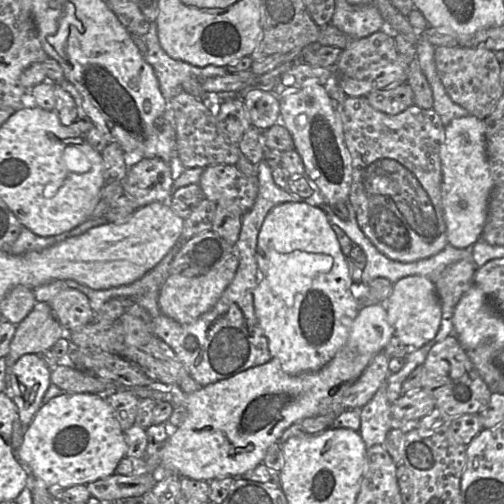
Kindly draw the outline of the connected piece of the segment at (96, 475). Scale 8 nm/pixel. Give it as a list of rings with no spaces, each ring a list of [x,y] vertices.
[[[63,393],[50,399],[37,411],[25,430],[16,456],[47,487],[69,488],[74,485],[87,485],[116,473],[119,462],[127,453],[123,432],[104,395]]]

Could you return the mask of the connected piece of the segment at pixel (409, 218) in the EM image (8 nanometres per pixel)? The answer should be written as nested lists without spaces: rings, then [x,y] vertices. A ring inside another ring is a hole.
[[[346,97],[335,107],[351,157],[349,202],[355,210],[359,228],[381,253],[392,260],[408,263],[437,254],[448,243],[442,207],[442,169],[439,156],[445,127],[439,116],[432,108],[424,109],[416,105],[389,115],[374,109],[366,97]]]

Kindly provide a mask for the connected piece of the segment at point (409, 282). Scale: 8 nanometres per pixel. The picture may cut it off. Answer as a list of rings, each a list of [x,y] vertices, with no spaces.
[[[409,275],[396,281],[385,302],[387,317],[397,336],[410,349],[417,349],[432,340],[440,328],[441,302],[433,281],[422,275]]]

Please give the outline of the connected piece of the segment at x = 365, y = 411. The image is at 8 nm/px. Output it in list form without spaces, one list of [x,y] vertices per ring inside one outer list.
[[[383,382],[372,399],[360,411],[359,434],[367,448],[383,444],[391,429],[387,382]]]

